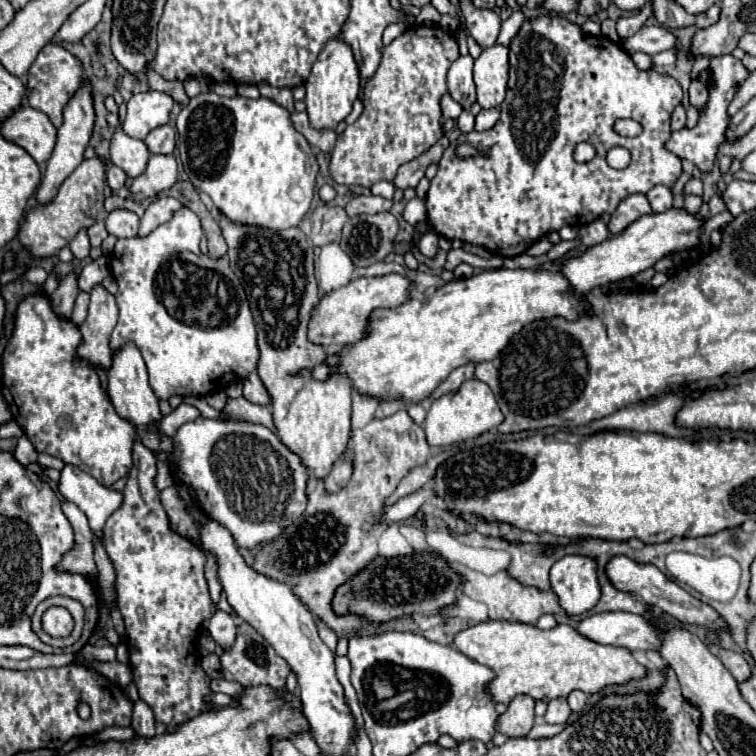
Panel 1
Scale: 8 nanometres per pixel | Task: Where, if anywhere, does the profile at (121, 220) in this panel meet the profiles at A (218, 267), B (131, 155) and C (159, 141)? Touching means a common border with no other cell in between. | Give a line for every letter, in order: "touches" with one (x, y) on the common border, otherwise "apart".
A: touches (127, 237)
B: apart
C: apart

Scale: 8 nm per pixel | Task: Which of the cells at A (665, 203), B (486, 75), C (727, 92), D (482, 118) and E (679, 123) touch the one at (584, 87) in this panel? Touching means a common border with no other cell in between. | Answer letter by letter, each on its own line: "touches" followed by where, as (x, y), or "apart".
A: touches (658, 184)
B: touches (508, 76)
C: touches (668, 148)
D: touches (493, 125)
E: touches (671, 117)

